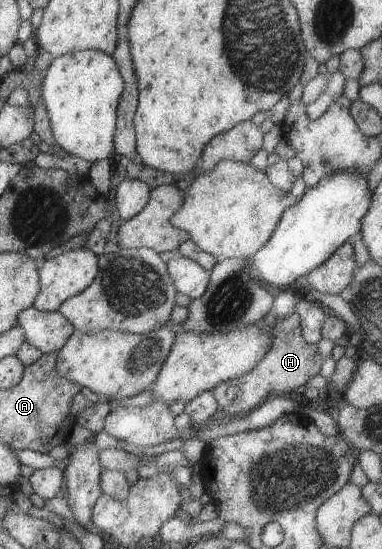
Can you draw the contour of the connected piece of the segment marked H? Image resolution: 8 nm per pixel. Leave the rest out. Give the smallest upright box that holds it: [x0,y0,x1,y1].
[213,312,323,417]

